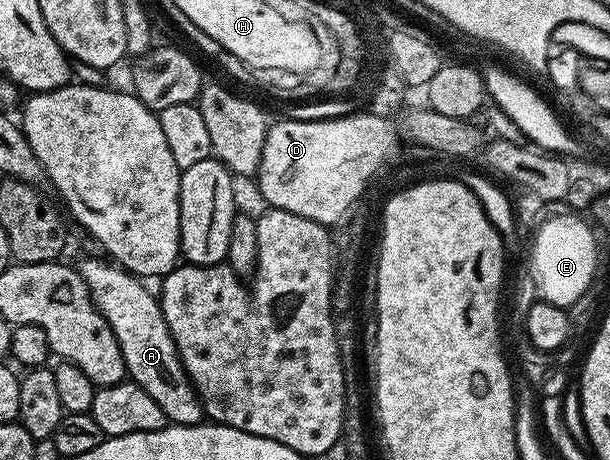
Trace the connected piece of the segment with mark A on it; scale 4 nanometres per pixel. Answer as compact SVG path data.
M85 260L79 264L79 271L85 279L85 285L89 287L89 296L93 303L113 327L113 333L121 343L128 379L147 394L151 394L151 398L155 398L155 406L163 410L170 425L190 426L202 423L201 397L181 363L181 353L177 351L177 344L169 332L158 297L154 293L152 296L141 285L144 283L132 273L109 264Z

